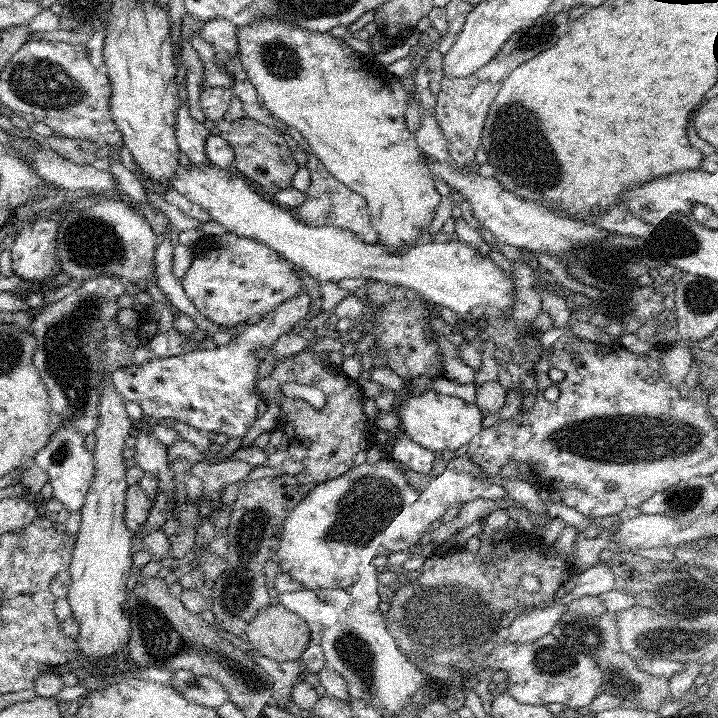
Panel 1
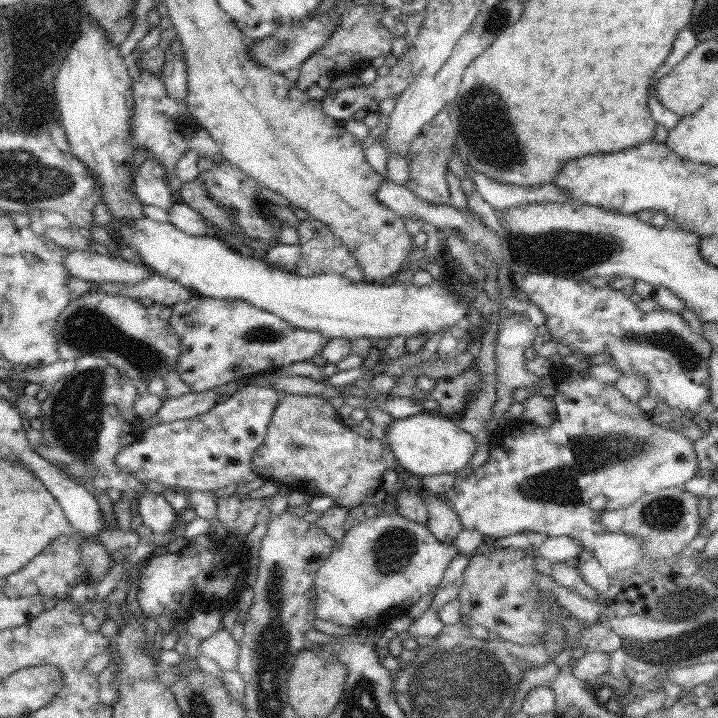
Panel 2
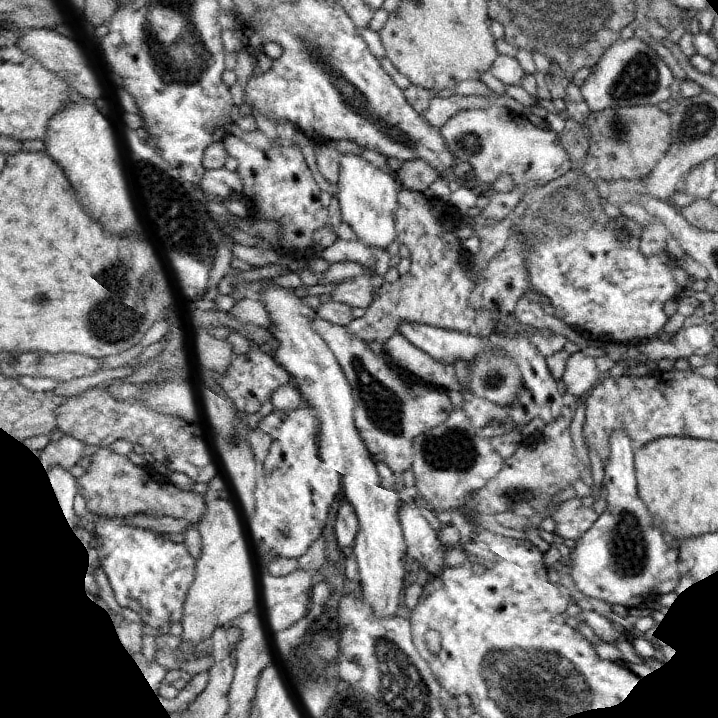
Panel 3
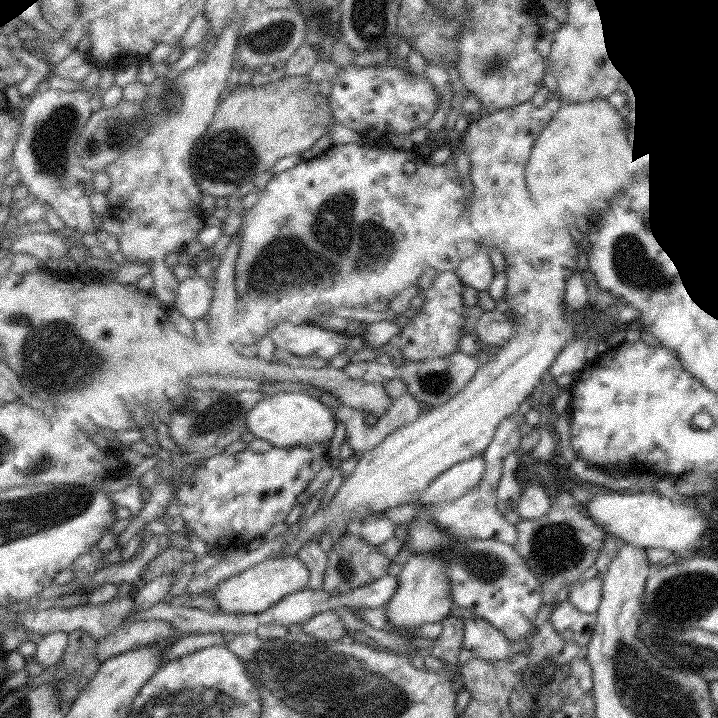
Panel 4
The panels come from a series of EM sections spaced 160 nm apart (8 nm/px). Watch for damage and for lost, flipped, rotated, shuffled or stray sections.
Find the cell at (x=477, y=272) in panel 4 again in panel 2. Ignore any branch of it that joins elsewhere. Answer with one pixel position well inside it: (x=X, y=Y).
(x=155, y=511)

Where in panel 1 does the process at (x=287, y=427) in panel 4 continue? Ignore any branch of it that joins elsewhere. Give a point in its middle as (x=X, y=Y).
(x=439, y=423)

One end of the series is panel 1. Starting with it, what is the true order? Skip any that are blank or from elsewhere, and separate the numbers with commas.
1, 2, 3, 4

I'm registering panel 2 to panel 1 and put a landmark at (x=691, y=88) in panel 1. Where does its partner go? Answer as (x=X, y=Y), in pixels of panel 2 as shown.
(x=643, y=66)

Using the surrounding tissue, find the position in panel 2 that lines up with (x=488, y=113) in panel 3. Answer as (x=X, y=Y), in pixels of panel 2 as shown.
(x=415, y=583)

